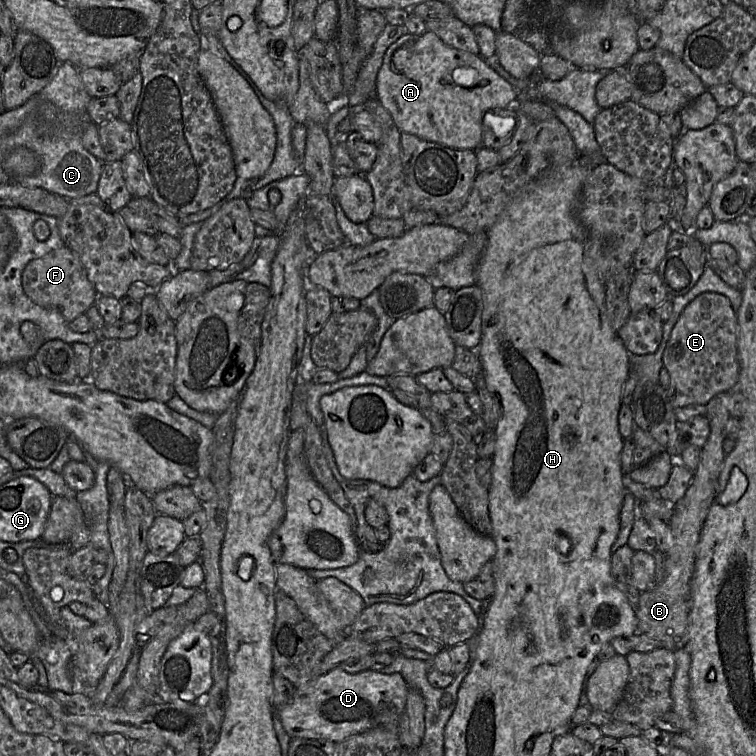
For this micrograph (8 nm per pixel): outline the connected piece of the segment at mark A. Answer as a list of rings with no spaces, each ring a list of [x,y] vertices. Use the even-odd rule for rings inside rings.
[[[425,31],[421,35],[406,33],[387,48],[376,77],[375,97],[390,113],[401,133],[413,134],[452,149],[476,151],[482,144],[485,113],[515,106],[519,93],[480,55],[451,47],[433,32]]]

